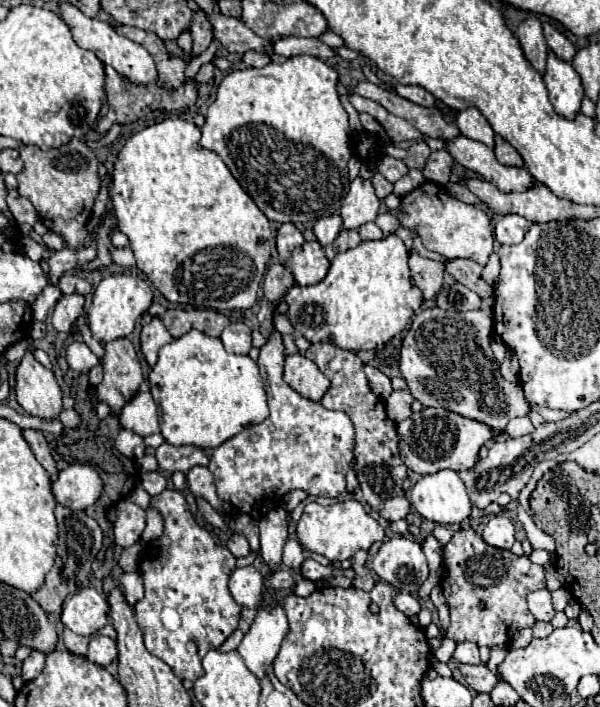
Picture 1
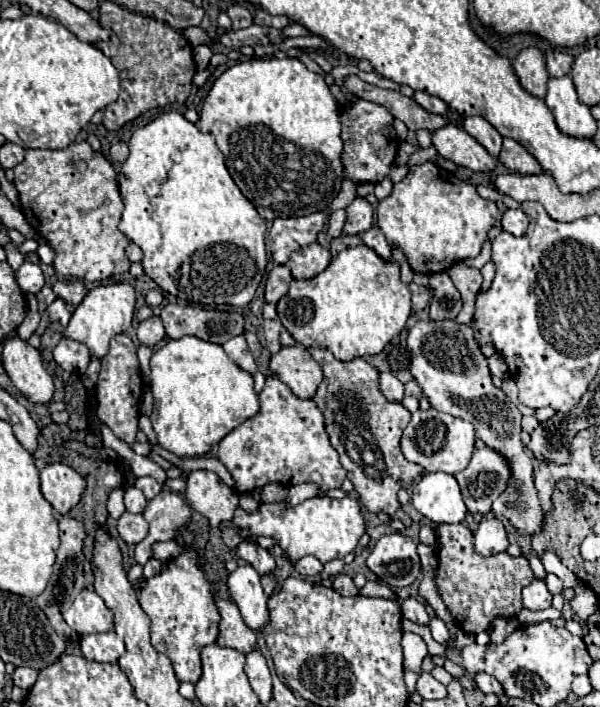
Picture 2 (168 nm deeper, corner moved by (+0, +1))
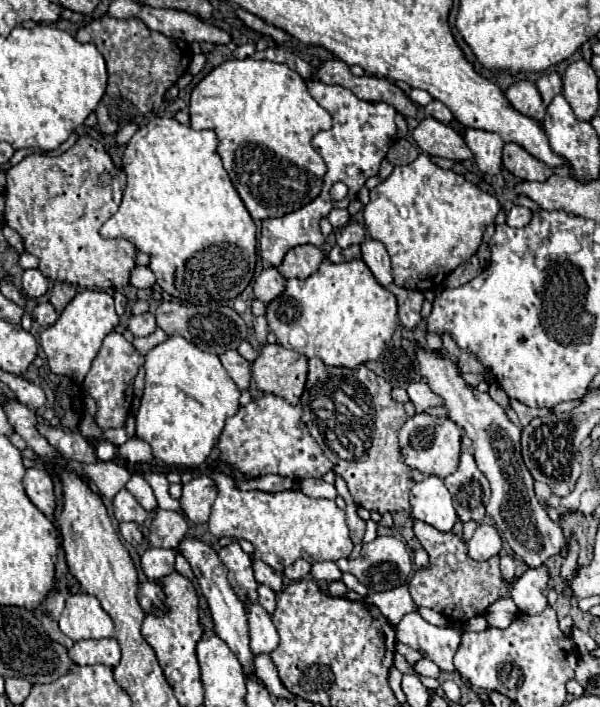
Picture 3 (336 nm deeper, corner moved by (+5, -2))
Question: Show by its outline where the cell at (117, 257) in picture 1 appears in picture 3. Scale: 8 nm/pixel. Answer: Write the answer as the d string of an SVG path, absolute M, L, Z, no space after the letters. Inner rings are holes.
M134 267L130 273L130 285L134 287L152 287L156 283L154 273L148 267Z

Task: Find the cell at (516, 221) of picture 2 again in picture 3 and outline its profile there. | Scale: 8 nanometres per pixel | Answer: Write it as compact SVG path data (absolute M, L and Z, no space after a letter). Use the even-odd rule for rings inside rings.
M512 207L510 213L506 215L506 225L510 227L524 227L530 223L530 217L532 217L532 211L526 209L526 207Z

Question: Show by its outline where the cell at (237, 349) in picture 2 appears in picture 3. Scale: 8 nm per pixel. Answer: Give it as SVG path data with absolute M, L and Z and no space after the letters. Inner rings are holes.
M226 351L226 353L222 353L220 361L222 361L224 369L228 371L228 375L234 379L234 383L240 389L246 389L248 383L250 383L250 377L252 377L250 363L238 351Z

